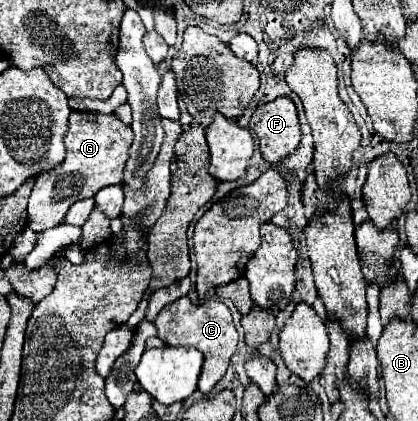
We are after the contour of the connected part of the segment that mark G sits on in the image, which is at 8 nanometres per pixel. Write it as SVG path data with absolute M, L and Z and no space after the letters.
M71 112L69 132L65 136L67 156L47 174L35 178L33 192L27 206L27 226L35 232L43 232L63 222L69 206L81 198L93 198L97 190L119 184L123 178L123 166L127 160L127 150L133 142L133 130L123 124L115 114L97 112Z

